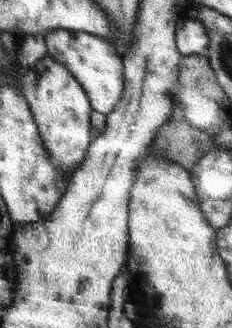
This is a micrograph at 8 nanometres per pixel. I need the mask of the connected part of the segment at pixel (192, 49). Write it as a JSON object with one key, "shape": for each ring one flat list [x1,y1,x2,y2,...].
{"shape":[[184,18,176,25,175,42,184,57,203,54,208,48,208,32,202,22]]}

